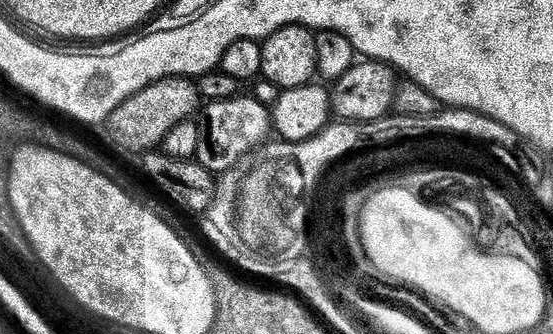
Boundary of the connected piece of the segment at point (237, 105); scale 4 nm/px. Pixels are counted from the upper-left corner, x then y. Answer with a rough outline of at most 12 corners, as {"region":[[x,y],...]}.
{"region":[[253,97],[204,106],[196,160],[220,175],[271,133]]}

